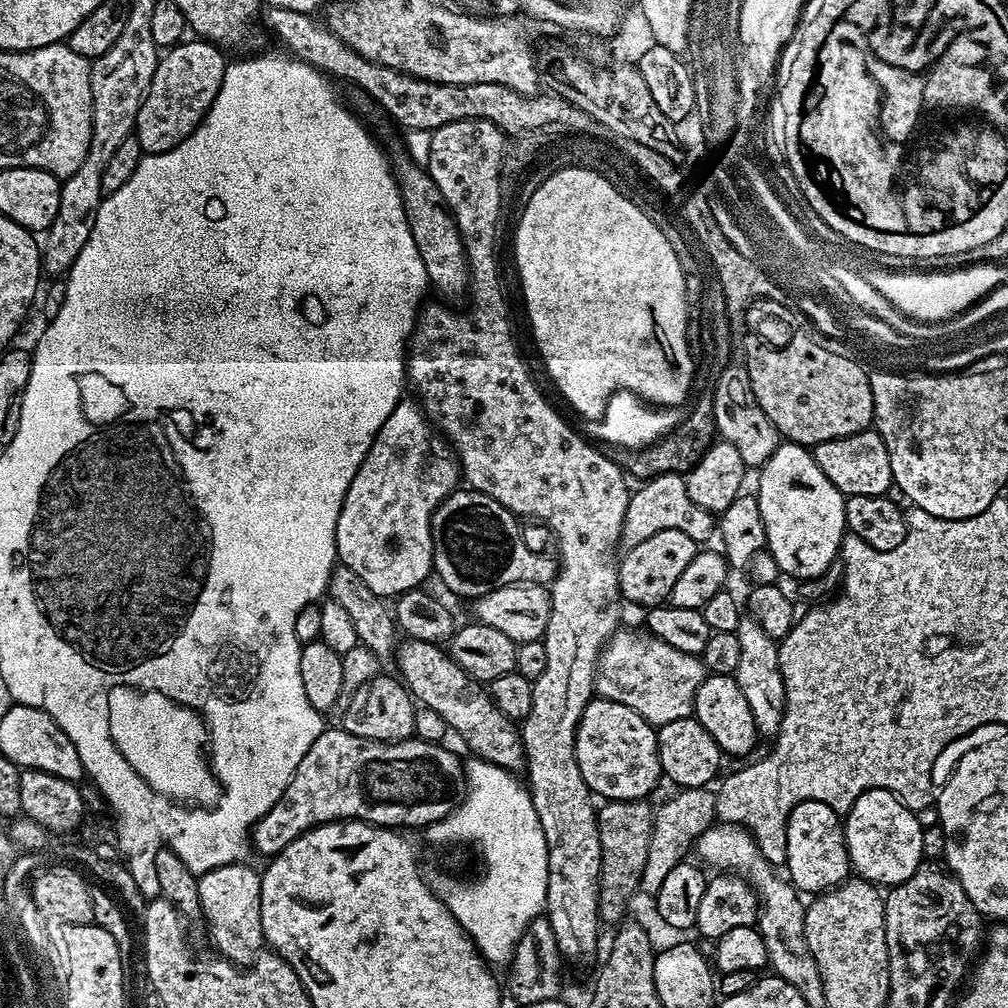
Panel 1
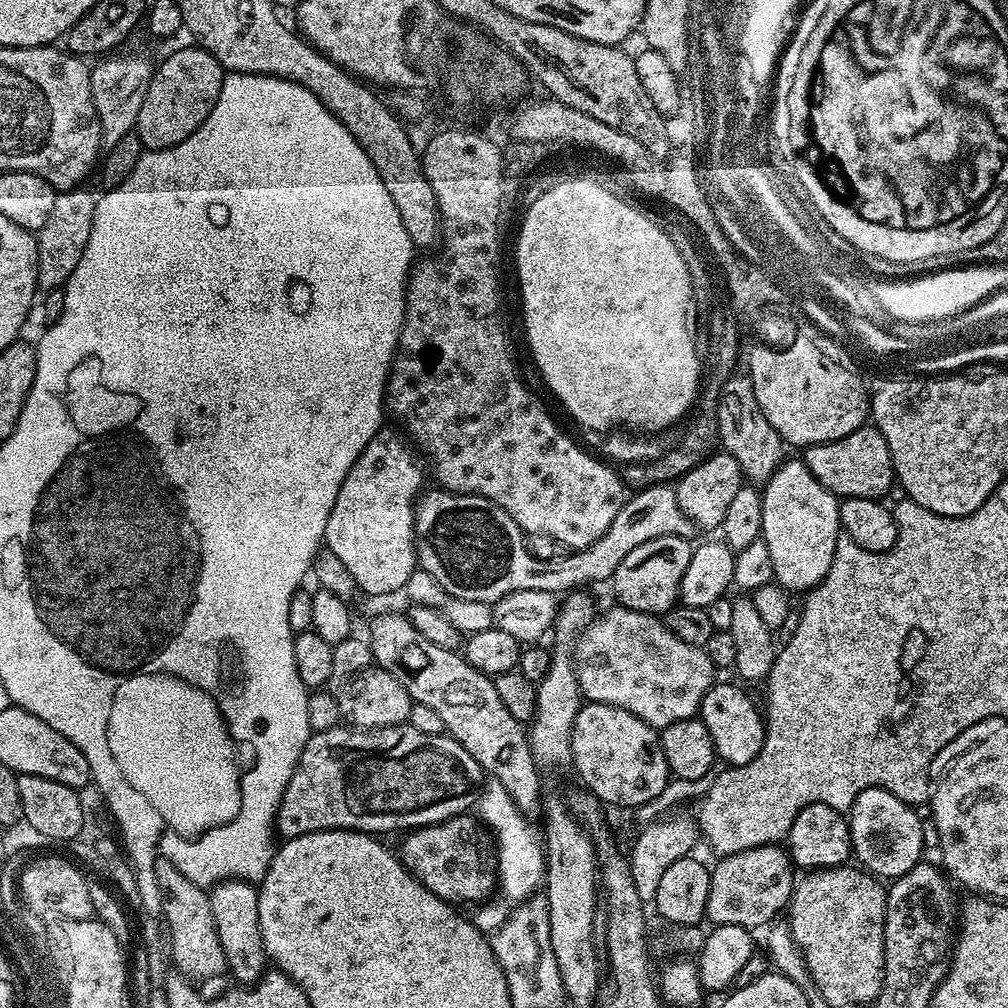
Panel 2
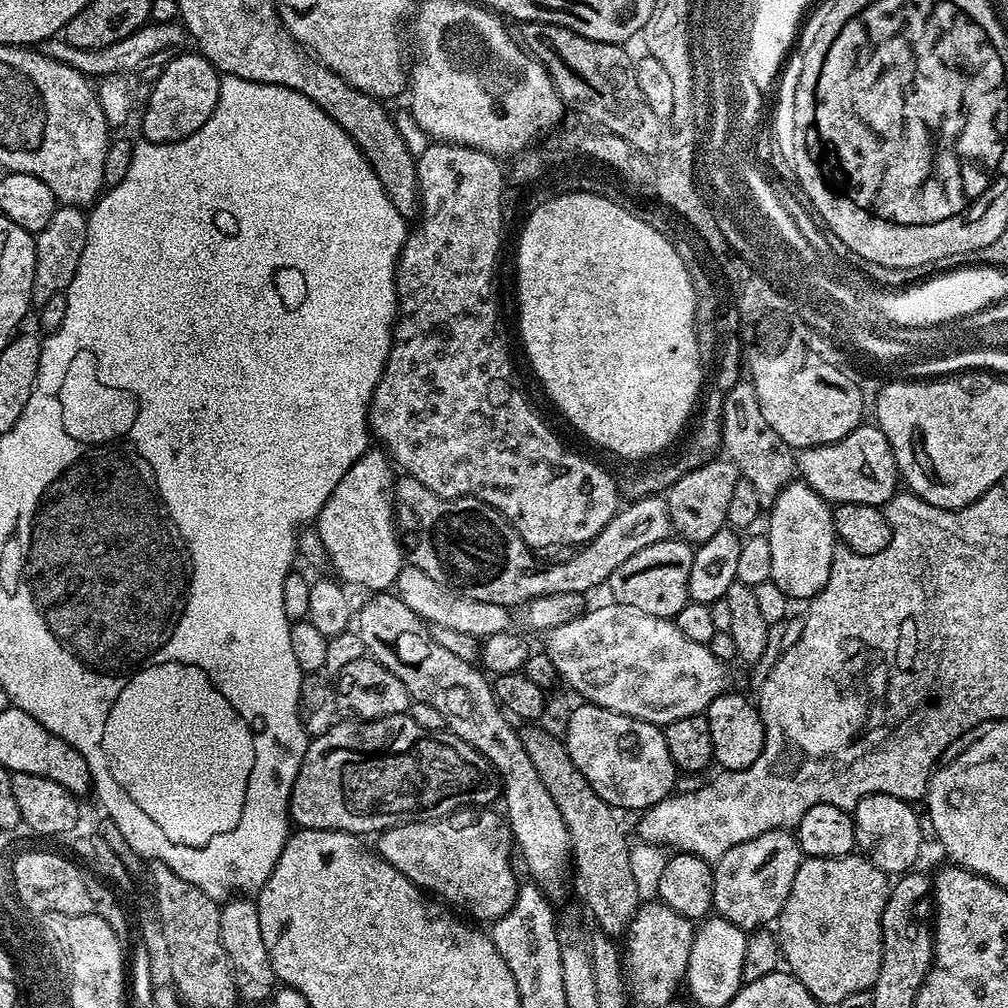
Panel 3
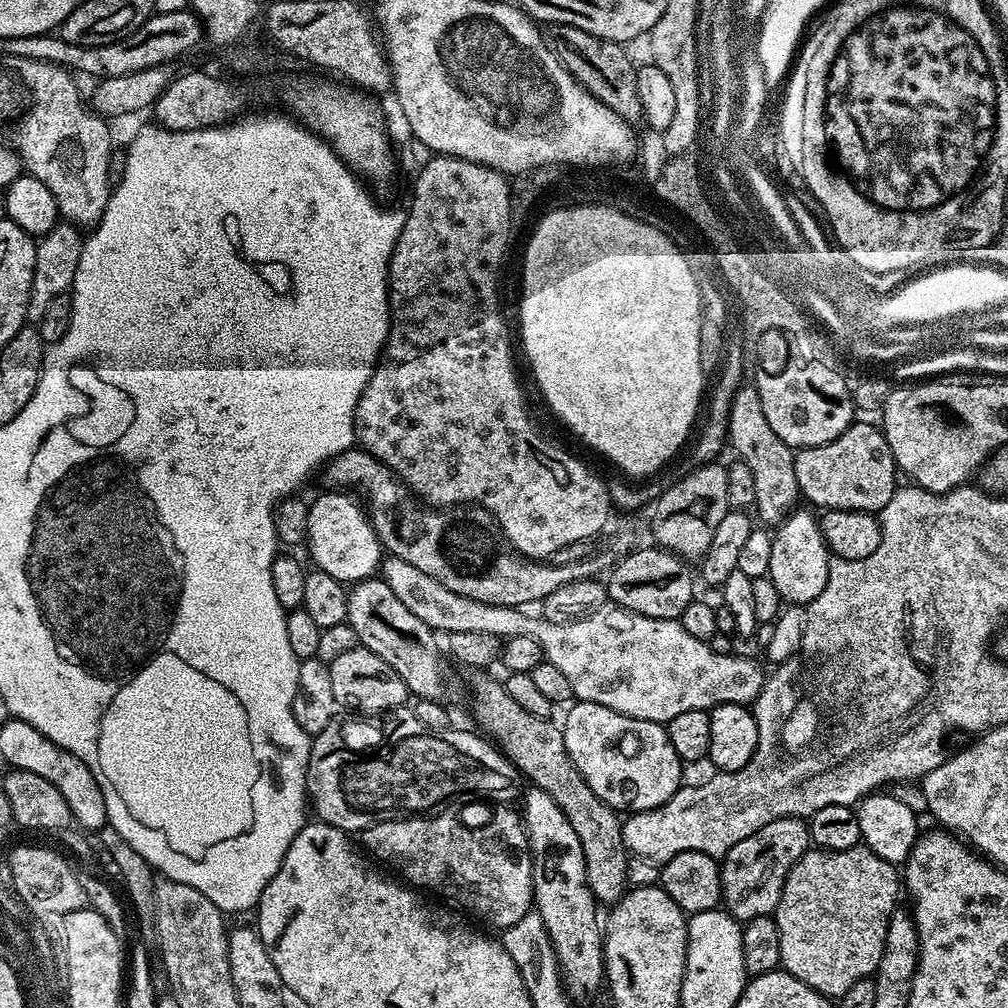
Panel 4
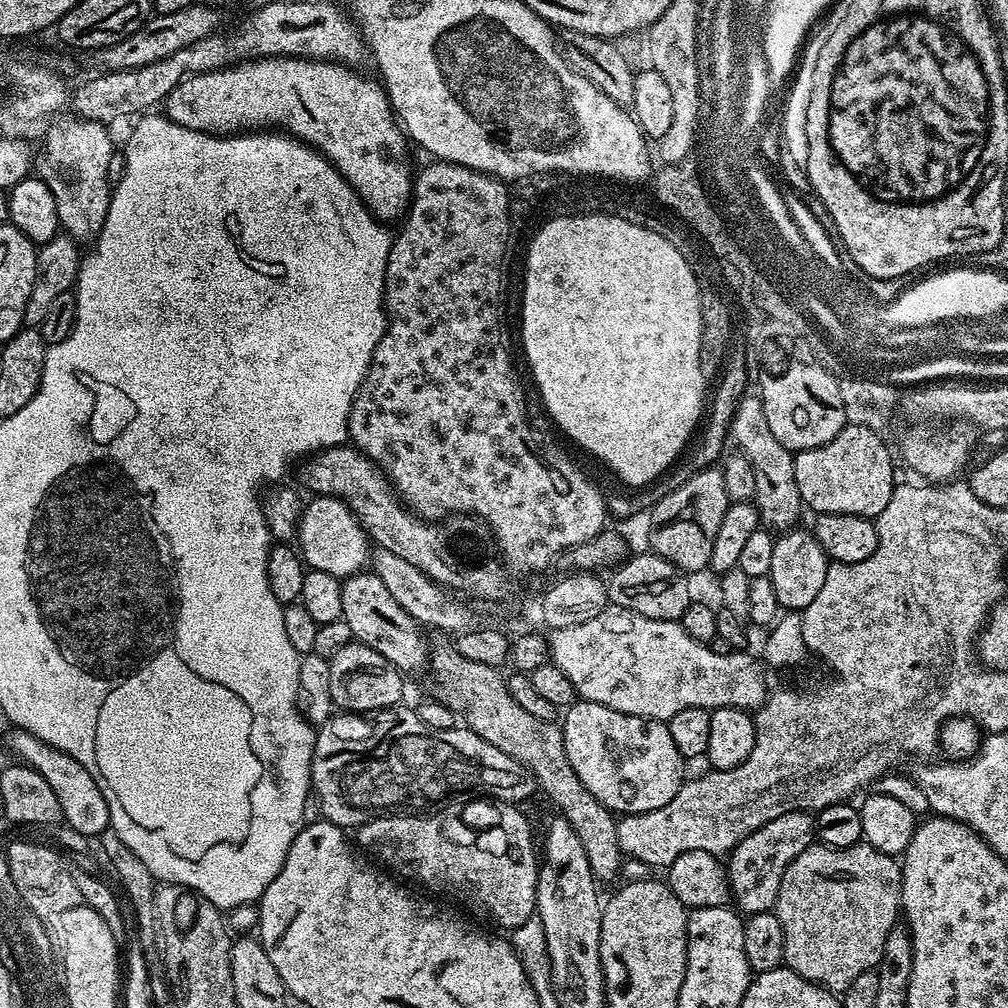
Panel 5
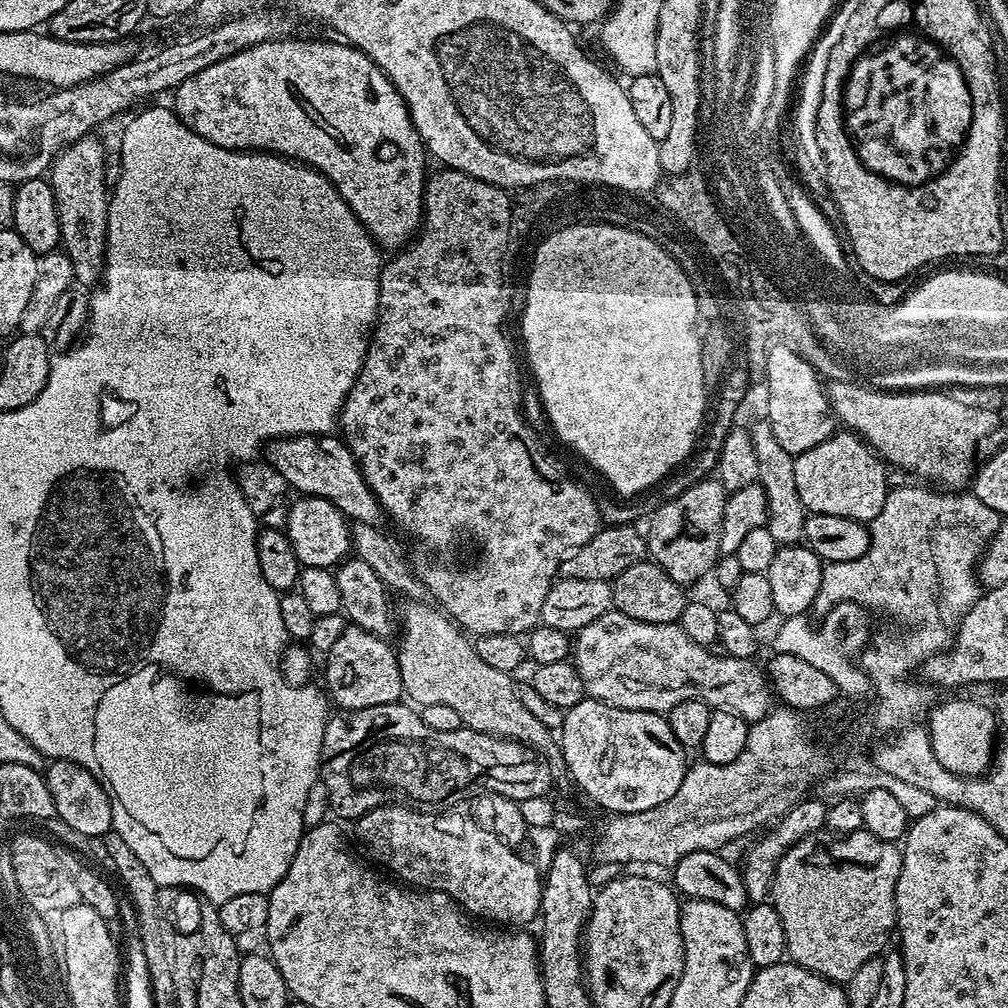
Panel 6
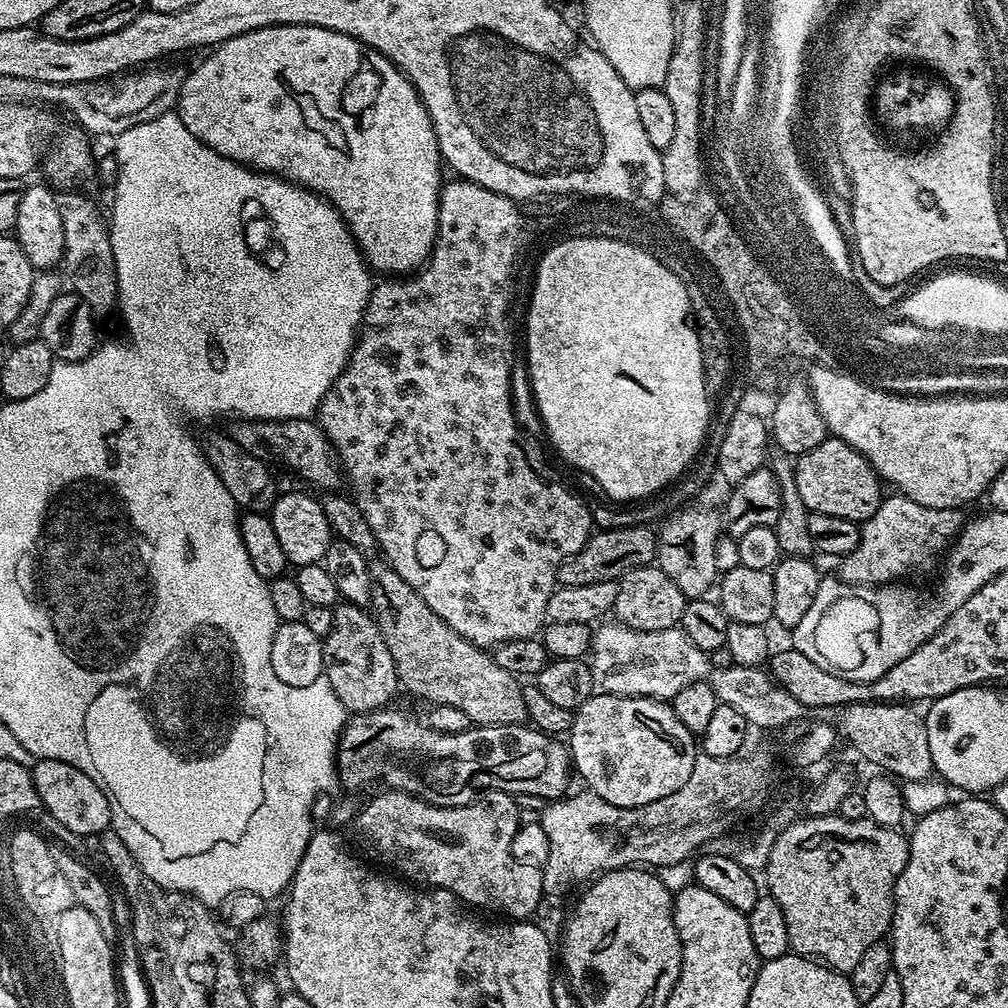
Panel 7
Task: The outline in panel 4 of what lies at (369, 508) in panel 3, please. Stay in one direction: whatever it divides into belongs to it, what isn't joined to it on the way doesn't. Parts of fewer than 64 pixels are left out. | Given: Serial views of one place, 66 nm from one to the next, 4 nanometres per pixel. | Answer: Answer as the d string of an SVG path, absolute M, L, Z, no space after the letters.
M328 490L316 501L308 504L308 537L306 548L312 551L312 560L317 569L330 578L338 578L345 582L367 580L372 572L381 567L380 552L382 545L369 513L362 507L361 501L355 500L355 495L344 490Z

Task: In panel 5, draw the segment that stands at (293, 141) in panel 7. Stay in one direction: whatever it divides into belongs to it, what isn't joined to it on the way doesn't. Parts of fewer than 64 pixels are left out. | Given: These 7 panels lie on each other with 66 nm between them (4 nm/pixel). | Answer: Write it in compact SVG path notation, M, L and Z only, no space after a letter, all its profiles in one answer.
M262 56L255 60L246 60L238 64L233 64L230 68L220 68L217 72L203 72L197 76L186 78L165 98L162 105L163 115L173 120L178 126L186 126L195 132L211 132L217 136L229 134L244 134L249 130L286 130L287 135L303 140L304 143L312 145L318 152L323 152L324 157L335 166L346 178L346 182L360 195L364 205L372 211L373 216L381 222L388 220L399 221L408 211L408 206L412 202L412 186L414 183L413 173L408 173L408 168L396 157L396 152L388 144L405 143L406 136L398 127L397 117L392 110L392 104L388 100L388 94L379 83L367 80L355 67L338 64L327 58L305 58L303 56Z

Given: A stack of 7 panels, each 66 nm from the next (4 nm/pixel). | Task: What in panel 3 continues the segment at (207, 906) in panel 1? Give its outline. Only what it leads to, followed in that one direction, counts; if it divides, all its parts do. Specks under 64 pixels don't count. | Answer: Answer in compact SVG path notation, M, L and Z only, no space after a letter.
M232 898L220 909L220 933L222 946L228 955L232 967L234 986L241 1001L249 1000L252 1004L263 1005L272 999L278 981L266 942L262 942L262 926L258 922L256 900L252 898Z

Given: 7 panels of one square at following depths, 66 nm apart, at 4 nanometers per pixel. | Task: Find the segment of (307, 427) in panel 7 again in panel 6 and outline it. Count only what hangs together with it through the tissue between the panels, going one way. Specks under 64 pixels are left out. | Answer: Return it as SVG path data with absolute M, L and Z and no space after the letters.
M336 434L323 436L281 436L268 441L263 459L285 476L289 489L300 496L326 498L349 521L379 525L382 509L378 498L370 490L354 454Z

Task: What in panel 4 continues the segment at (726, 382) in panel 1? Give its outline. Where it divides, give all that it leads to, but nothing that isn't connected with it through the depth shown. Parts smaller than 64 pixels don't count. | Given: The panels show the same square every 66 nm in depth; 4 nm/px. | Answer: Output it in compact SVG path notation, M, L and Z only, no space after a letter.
M743 385L732 400L730 418L728 419L728 444L736 451L735 455L754 474L755 515L760 515L759 523L764 526L775 526L788 517L796 507L796 500L801 499L798 478L794 475L794 458L796 452L774 430L762 411L761 398L755 385Z

